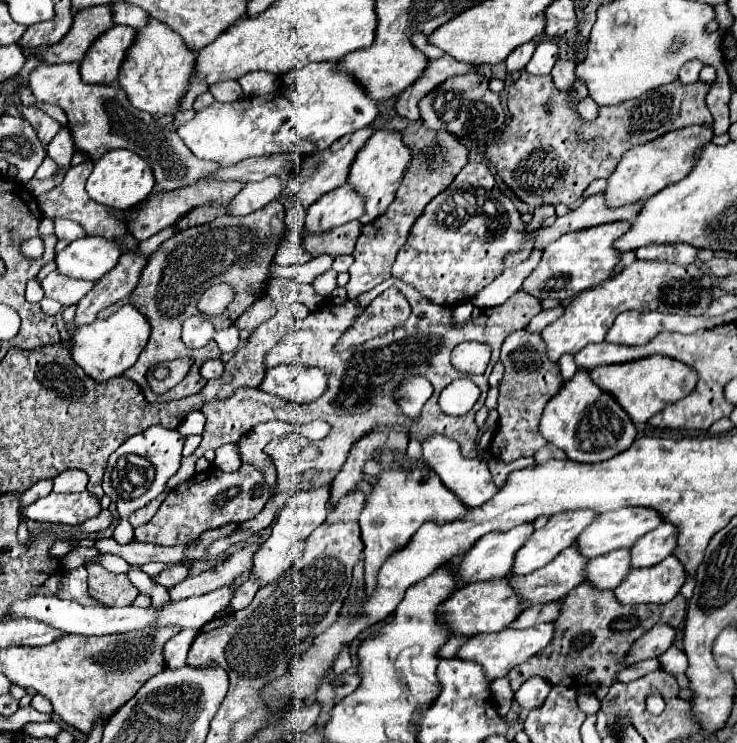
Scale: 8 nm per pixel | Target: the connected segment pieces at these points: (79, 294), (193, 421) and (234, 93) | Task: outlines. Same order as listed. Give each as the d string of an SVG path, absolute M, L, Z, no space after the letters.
M53 271L43 279L45 297L59 301L63 307L77 305L93 289L93 285L95 283L85 279L67 279L67 275L59 275L59 271Z
M193 411L193 413L189 413L183 419L183 423L179 425L179 431L185 437L189 437L189 435L201 435L203 433L203 425L205 425L205 419L203 419L201 411Z
M223 81L219 85L209 87L209 91L213 93L215 101L237 101L243 95L239 83L235 83L235 81Z

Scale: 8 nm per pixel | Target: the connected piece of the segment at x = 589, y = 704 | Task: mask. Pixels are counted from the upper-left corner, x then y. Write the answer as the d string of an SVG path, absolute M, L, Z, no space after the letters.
M579 695L577 701L579 701L581 711L587 713L587 715L595 715L599 711L599 707L601 707L601 701L599 701L597 695Z

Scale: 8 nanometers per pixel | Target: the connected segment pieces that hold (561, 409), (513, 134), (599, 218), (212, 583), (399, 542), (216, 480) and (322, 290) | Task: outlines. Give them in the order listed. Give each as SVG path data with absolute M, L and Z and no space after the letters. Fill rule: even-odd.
M579 369L575 373L575 377L571 381L567 381L563 385L563 389L547 403L545 411L543 411L543 419L541 419L541 433L543 437L557 445L561 451L565 451L565 455L571 459L571 461L577 461L577 463L599 463L599 461L605 461L605 459L611 459L615 455L619 455L621 451L625 451L633 441L635 441L635 425L633 421L629 419L629 415L607 395L603 393L593 381L591 377L587 375L585 369ZM601 413L613 413L619 421L621 421L621 435L617 437L615 443L609 445L609 439L605 437L597 437L597 433L603 433L601 427L597 427L599 423L591 423L593 417L601 417Z
M527 71L521 73L521 77L507 89L507 109L511 113L511 121L507 127L487 143L485 155L495 165L501 181L529 207L541 207L541 205L571 205L575 203L587 185L595 179L609 177L617 163L621 161L623 153L629 151L635 145L643 145L647 141L653 141L669 131L689 127L689 125L713 125L713 117L705 105L705 95L709 91L709 83L691 83L685 85L681 81L657 87L655 91L647 91L647 95L641 95L639 99L631 99L621 105L613 107L599 107L597 119L583 121L579 113L571 107L571 99L567 93L559 91L553 85L551 75L537 77ZM551 101L551 113L543 111L543 103Z
M597 193L585 199L577 209L569 211L563 217L557 217L557 221L551 227L539 229L535 237L535 245L545 247L569 231L579 231L579 229L587 229L587 227L595 227L603 223L615 223L615 221L633 221L639 207L641 207L641 201L625 205L621 209L609 209L605 207L603 193Z
M253 543L249 547L243 547L239 551L235 551L233 555L229 555L225 561L217 563L217 567L187 577L181 583L177 583L175 587L169 587L169 597L171 601L181 601L187 597L195 597L195 595L205 595L209 591L215 591L223 585L233 583L237 577L241 577L241 573L245 573L251 567L251 557L255 555L255 551L259 549L259 543Z
M385 449L377 463L381 465L381 473L377 475L373 483L371 495L365 497L365 507L359 517L361 525L361 539L365 545L365 585L367 591L373 591L375 587L375 575L383 561L397 549L405 547L413 533L429 519L435 519L437 523L449 523L453 519L459 519L467 513L465 505L441 483L439 475L429 471L421 461L407 459L405 453L397 455L395 451Z
M243 463L243 467L235 473L225 473L219 467L209 467L205 473L197 473L177 489L171 489L153 519L135 529L135 541L155 545L185 545L207 529L253 519L265 507L267 499L269 487L263 481L263 473L253 465Z
M327 271L327 273L323 273L321 277L317 277L317 279L313 281L313 289L315 289L315 293L327 297L327 295L337 287L337 279L335 279L335 277L337 277L335 271Z

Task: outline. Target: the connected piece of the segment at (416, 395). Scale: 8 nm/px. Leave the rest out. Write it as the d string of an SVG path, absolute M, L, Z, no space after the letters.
M415 375L415 377L407 377L407 379L403 379L403 383L399 383L399 387L393 391L393 399L407 419L417 421L421 415L421 407L431 397L431 393L433 393L431 383L419 375Z

